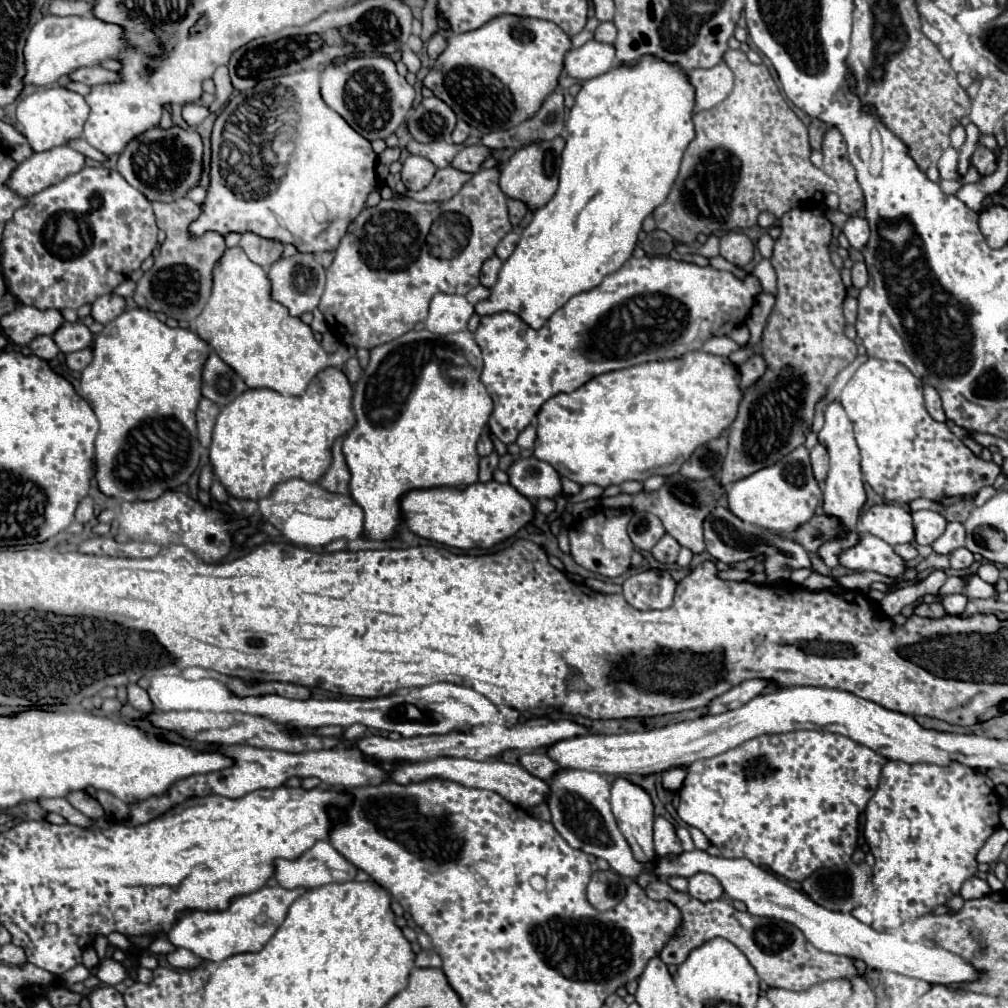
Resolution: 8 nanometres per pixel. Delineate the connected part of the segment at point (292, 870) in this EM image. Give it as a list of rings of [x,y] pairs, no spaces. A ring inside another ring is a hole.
[[[318,841],[300,859],[276,861],[276,881],[284,889],[322,887],[329,883],[354,880],[356,867],[344,859],[330,841]]]

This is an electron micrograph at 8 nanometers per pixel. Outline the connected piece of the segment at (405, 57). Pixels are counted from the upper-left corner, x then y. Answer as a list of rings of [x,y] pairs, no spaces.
[[[410,49],[402,51],[402,61],[404,61],[404,65],[408,67],[410,73],[418,73],[418,69],[420,69],[420,59],[418,59]]]

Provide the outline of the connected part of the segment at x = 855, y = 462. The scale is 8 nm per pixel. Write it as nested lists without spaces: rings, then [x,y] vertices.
[[[830,401],[826,405],[824,411],[824,427],[818,431],[818,441],[822,441],[822,445],[828,449],[830,455],[830,471],[826,477],[826,487],[824,487],[824,513],[826,515],[836,515],[846,531],[844,539],[832,539],[826,541],[820,549],[818,555],[822,557],[822,561],[828,567],[836,567],[838,565],[838,549],[846,549],[846,545],[854,545],[854,541],[858,541],[856,535],[856,521],[858,521],[858,513],[860,507],[866,503],[866,493],[864,493],[864,481],[862,481],[862,473],[860,473],[860,451],[852,433],[852,421],[848,419],[842,403]]]

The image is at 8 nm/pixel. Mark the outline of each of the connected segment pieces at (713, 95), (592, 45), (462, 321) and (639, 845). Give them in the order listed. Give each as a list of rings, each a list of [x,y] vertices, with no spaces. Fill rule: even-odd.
[[[720,61],[710,69],[692,69],[690,79],[692,85],[696,87],[694,113],[702,109],[712,109],[720,101],[724,101],[728,93],[734,89],[734,75],[724,61]]]
[[[588,41],[578,49],[570,49],[564,57],[564,71],[566,75],[586,81],[590,77],[598,77],[610,71],[616,63],[614,47],[608,43]]]
[[[436,293],[430,303],[430,313],[426,317],[426,329],[438,335],[456,333],[466,329],[474,307],[462,295]]]
[[[616,777],[610,797],[616,823],[632,847],[638,861],[652,861],[656,857],[652,843],[654,805],[650,795],[636,783]]]

